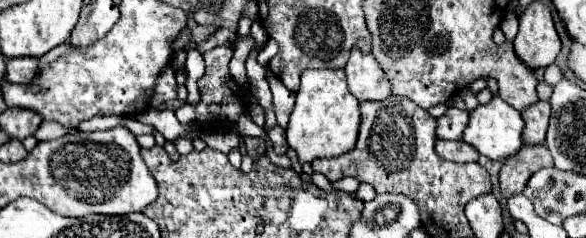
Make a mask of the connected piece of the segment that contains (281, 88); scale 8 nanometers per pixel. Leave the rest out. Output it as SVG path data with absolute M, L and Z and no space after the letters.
M278 78L270 80L270 88L272 88L272 106L274 106L276 122L280 128L286 128L294 108L294 92L290 92Z

